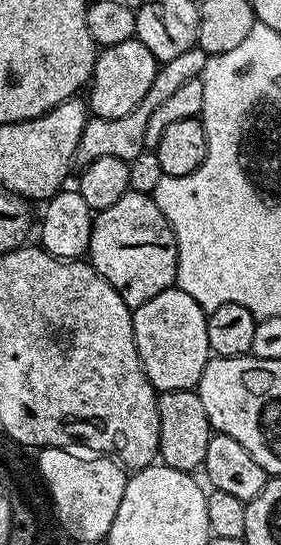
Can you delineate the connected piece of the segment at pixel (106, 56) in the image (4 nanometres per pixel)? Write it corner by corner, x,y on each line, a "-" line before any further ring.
138,37
129,41
121,41
121,45
109,45
102,48
95,56
95,68
91,74
89,92
89,111
96,119
112,119
125,117
129,109
133,109
149,93
149,85
153,85
153,77
157,70
157,61
149,49

